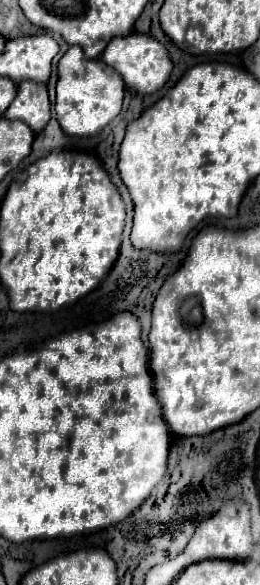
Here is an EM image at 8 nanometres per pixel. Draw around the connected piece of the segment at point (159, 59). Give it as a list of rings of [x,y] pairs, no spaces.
[[[132,32],[128,36],[114,38],[110,46],[106,46],[106,50],[102,52],[102,60],[108,66],[112,66],[114,70],[118,70],[118,74],[122,74],[128,88],[140,94],[152,94],[158,88],[162,88],[172,72],[172,60],[170,60],[166,46],[158,42],[156,38],[152,38],[150,34],[140,34],[140,32]]]

